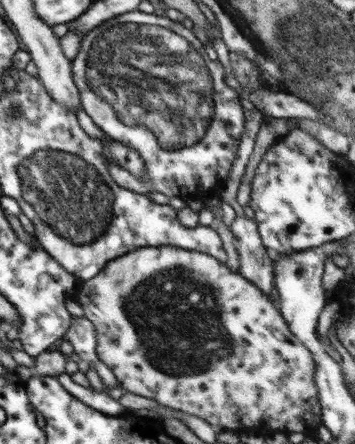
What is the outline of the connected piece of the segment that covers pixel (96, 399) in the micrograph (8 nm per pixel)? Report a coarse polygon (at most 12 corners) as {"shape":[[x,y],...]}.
{"shape":[[62,373],[66,391],[104,415],[119,416],[125,407],[104,392],[84,387]]}

